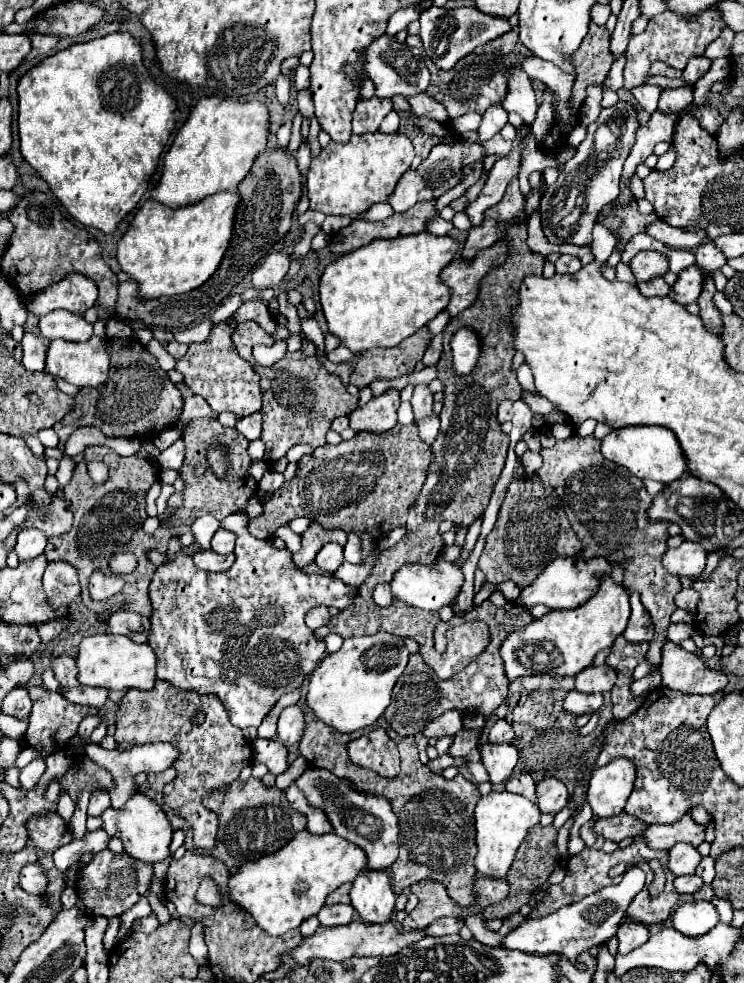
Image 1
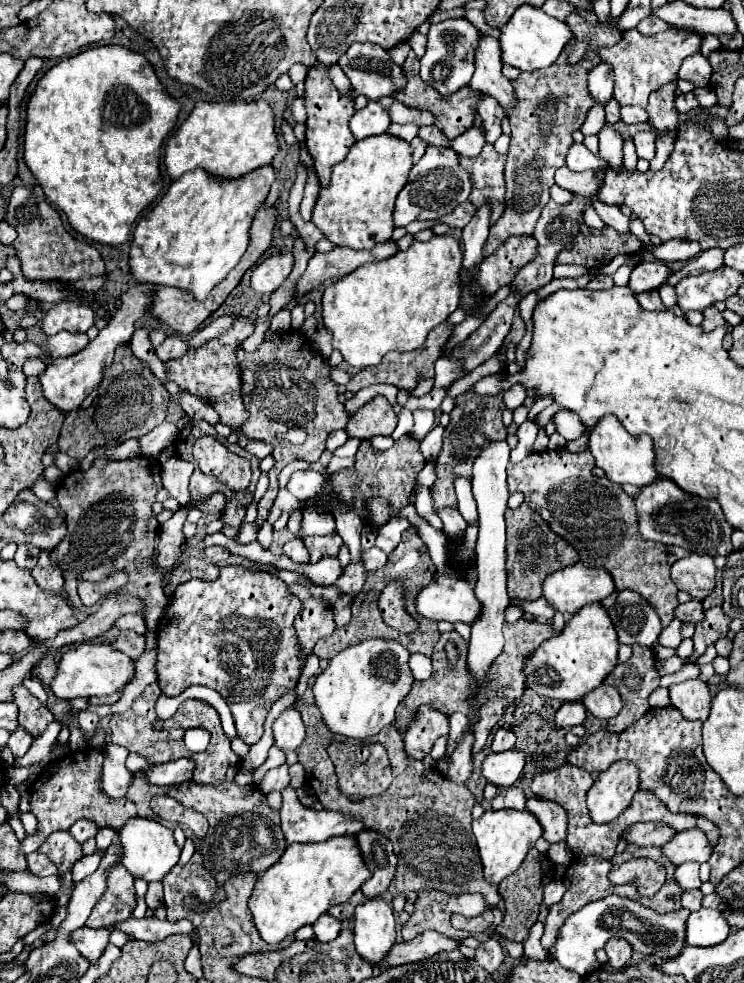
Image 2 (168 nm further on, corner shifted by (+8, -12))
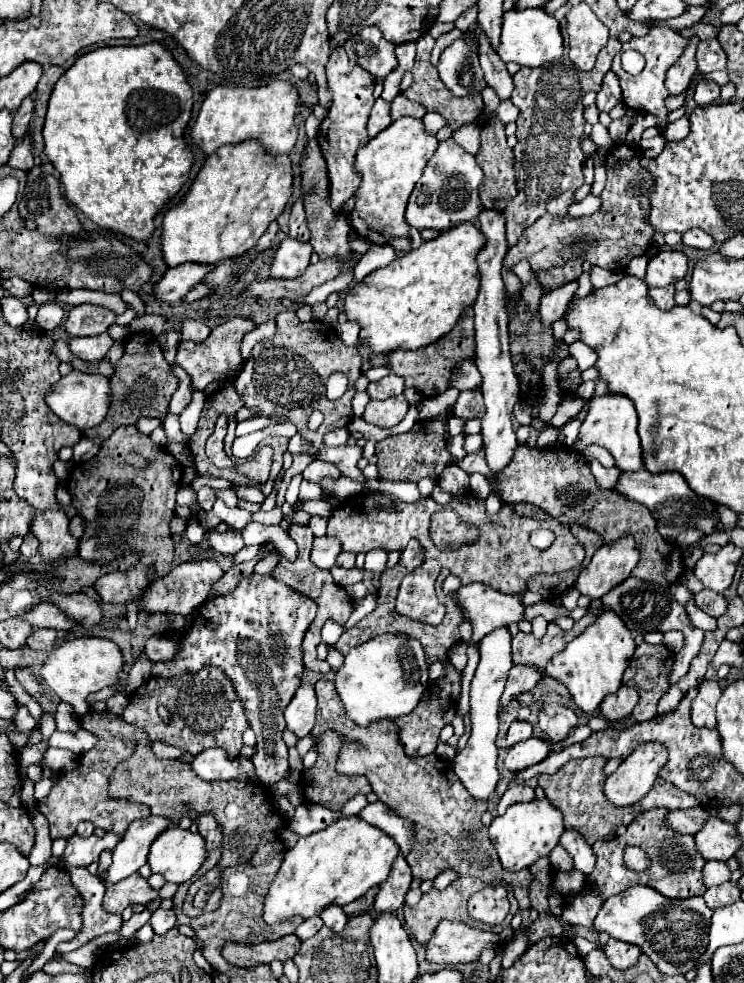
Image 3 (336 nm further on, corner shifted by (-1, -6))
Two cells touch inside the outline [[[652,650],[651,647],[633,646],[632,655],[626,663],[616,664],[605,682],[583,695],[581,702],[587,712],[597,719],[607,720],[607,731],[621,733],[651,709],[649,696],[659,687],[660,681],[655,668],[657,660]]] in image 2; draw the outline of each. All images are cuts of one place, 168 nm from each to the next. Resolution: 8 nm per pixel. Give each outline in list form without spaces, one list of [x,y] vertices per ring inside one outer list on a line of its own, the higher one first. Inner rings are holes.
[[[633,646],[630,659],[628,659],[626,663],[621,663],[620,665],[616,664],[613,671],[606,676],[606,684],[612,685],[618,690],[622,701],[622,710],[617,712],[615,717],[607,719],[607,731],[621,733],[621,731],[625,731],[629,725],[635,723],[636,720],[643,717],[643,715],[651,709],[649,705],[649,696],[659,687],[660,681],[660,676],[655,668],[657,660],[652,650],[651,647]]]
[[[606,682],[583,695],[581,702],[588,713],[600,720],[615,717],[617,712],[622,710],[622,701],[618,690]]]

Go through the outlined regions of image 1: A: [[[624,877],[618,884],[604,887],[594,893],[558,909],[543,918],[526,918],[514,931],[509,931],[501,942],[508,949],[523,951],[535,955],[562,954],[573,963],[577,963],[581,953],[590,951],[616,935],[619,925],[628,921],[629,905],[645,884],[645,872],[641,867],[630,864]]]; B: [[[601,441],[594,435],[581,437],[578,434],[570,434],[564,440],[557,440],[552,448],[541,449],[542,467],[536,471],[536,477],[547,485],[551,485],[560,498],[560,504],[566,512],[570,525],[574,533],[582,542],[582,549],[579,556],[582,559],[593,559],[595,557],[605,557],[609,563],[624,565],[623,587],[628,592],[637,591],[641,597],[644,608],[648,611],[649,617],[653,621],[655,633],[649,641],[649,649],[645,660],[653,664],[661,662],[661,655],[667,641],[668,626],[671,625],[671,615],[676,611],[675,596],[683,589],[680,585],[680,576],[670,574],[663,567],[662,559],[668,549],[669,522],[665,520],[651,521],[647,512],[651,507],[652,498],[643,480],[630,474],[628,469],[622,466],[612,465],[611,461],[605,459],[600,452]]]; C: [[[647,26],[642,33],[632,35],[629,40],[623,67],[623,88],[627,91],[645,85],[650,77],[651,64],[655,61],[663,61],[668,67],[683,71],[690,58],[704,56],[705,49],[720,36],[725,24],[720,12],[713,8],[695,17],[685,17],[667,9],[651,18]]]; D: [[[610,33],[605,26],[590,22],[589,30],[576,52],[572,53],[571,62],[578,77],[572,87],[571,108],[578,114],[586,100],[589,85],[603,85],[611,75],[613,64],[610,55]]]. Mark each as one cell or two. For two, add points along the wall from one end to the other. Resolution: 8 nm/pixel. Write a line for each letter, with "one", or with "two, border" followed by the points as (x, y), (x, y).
A: one
B: one
C: one
D: one

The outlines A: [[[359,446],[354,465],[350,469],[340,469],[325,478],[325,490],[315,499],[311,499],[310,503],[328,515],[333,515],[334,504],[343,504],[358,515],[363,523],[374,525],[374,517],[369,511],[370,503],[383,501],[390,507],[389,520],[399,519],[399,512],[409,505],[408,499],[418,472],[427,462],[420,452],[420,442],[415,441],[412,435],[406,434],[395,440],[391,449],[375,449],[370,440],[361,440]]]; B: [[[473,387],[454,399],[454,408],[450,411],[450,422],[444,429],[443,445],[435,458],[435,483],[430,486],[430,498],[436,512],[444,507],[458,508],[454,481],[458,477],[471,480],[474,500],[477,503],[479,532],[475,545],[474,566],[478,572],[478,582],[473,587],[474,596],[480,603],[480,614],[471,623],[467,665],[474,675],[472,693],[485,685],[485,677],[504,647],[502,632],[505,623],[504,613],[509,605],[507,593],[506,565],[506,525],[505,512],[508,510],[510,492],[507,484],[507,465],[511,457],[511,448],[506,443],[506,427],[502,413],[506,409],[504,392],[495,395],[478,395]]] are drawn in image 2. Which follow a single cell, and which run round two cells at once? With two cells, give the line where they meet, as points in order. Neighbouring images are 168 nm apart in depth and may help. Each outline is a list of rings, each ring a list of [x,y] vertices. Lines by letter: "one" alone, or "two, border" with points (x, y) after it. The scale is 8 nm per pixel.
A: one
B: two, border (505, 440), (491, 440), (479, 452), (479, 455), (472, 464), (471, 480)

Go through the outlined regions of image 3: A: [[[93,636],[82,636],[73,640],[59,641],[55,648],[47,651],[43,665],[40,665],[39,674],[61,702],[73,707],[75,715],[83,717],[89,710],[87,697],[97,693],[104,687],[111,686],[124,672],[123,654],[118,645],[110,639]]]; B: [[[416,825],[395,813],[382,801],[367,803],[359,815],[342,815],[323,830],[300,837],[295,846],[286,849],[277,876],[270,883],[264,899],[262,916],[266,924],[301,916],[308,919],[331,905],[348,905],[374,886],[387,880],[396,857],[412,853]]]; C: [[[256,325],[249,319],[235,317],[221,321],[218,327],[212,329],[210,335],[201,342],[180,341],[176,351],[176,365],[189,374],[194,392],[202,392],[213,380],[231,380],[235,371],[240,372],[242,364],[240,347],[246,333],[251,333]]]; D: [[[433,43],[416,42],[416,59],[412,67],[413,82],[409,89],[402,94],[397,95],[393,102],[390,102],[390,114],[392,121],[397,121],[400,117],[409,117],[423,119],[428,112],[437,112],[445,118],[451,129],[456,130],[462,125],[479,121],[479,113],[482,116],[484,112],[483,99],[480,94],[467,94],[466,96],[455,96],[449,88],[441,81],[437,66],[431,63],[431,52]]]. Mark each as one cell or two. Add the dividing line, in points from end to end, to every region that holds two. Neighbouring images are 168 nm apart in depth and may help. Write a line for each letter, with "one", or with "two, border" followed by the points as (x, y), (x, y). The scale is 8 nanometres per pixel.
A: one
B: two, border (357, 816), (386, 832), (396, 842), (400, 853)
C: one
D: two, border (402, 94), (420, 103), (428, 111)

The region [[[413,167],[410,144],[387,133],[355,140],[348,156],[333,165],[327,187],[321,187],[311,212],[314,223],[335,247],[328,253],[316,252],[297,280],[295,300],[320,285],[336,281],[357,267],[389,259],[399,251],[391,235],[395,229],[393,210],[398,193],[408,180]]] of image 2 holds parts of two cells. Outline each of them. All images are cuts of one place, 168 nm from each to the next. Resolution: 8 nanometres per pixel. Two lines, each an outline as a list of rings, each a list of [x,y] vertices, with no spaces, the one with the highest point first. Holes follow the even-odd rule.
[[[388,132],[355,140],[344,161],[332,166],[328,186],[320,188],[311,223],[335,246],[364,250],[390,240],[395,202],[412,167],[410,144]]]
[[[391,238],[364,250],[335,246],[328,253],[316,252],[308,261],[300,280],[297,280],[293,298],[300,300],[300,295],[306,297],[314,288],[336,281],[366,263],[389,259],[398,251],[397,241],[392,241]]]

